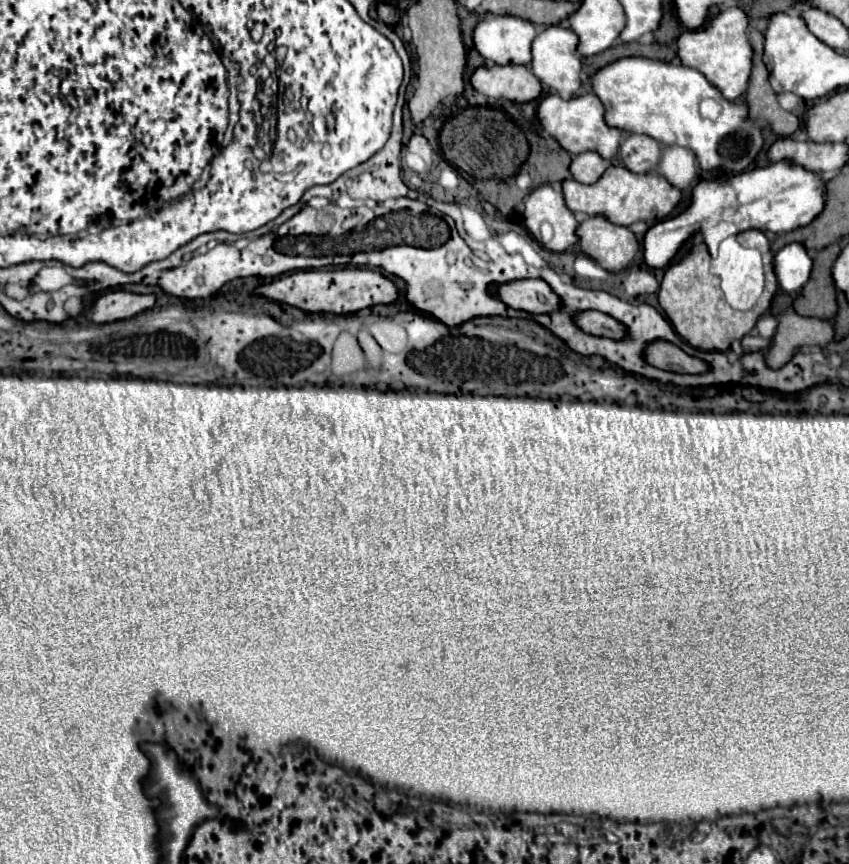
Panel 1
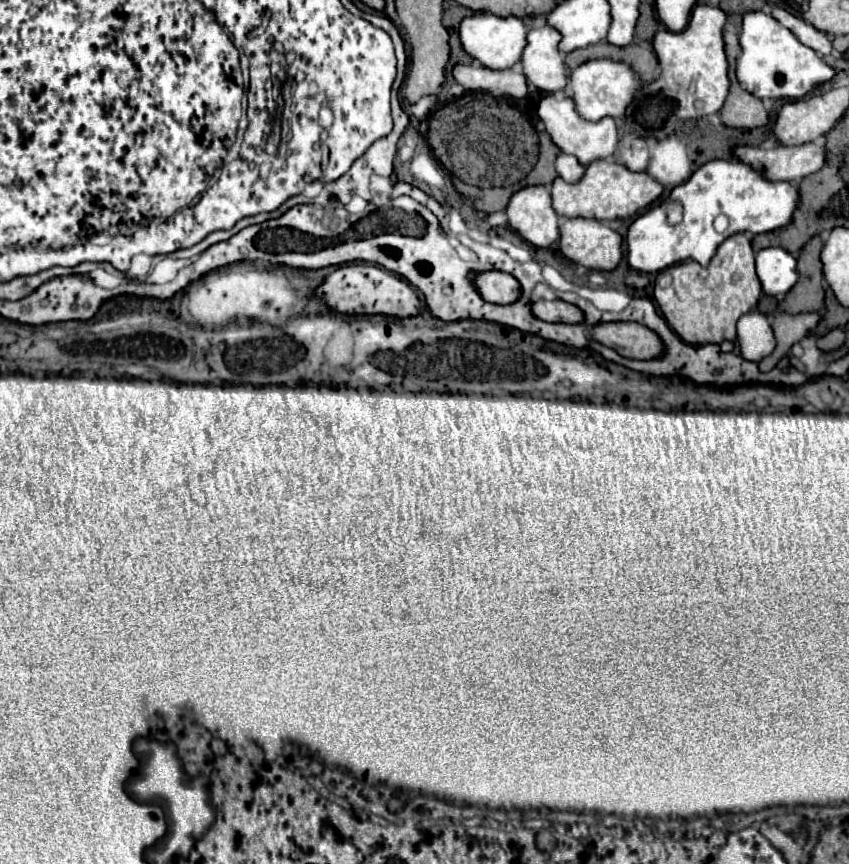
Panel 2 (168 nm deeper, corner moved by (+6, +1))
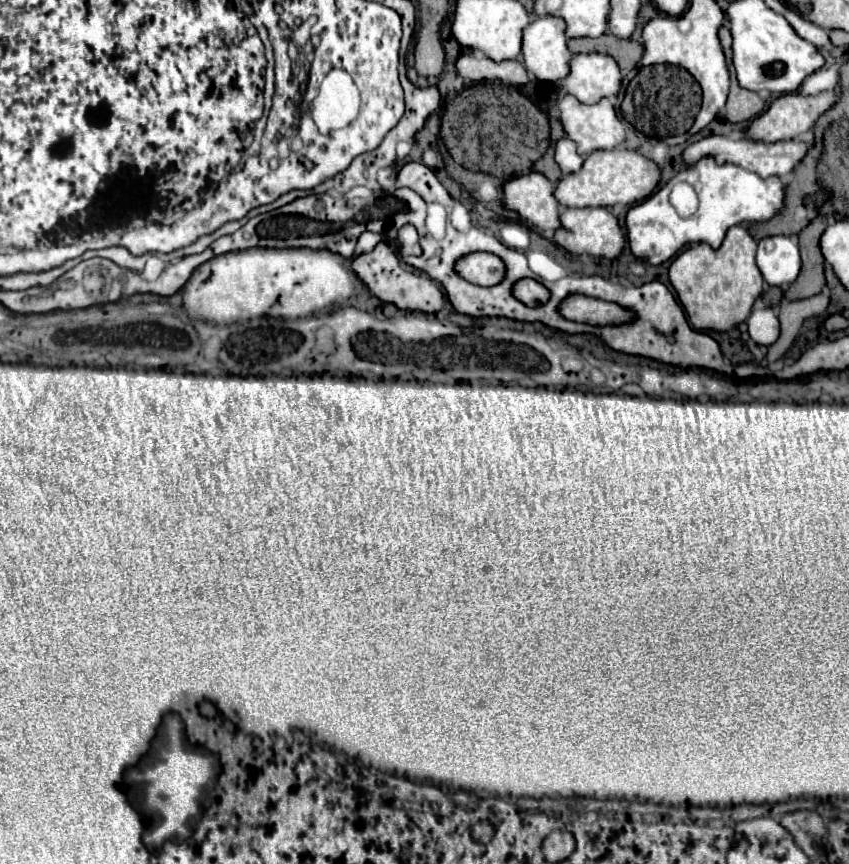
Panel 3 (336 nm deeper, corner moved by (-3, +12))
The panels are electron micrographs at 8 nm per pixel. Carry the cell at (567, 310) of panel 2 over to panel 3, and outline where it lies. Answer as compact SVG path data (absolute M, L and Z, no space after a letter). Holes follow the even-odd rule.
M519 279L513 285L513 297L519 299L521 303L525 303L527 307L535 307L535 305L543 305L543 301L547 301L549 291L535 279Z

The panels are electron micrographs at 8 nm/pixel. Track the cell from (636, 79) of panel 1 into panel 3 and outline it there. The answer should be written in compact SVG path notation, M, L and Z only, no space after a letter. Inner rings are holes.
M601 53L573 55L569 75L559 83L565 93L571 93L581 103L595 103L599 97L613 97L621 87L621 69L615 59Z

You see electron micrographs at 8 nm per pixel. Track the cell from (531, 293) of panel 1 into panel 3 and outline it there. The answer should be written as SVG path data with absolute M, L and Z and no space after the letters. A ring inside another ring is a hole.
M475 251L475 253L467 253L461 259L457 259L455 271L459 277L463 277L469 283L489 287L489 285L497 285L503 279L505 265L493 253Z

